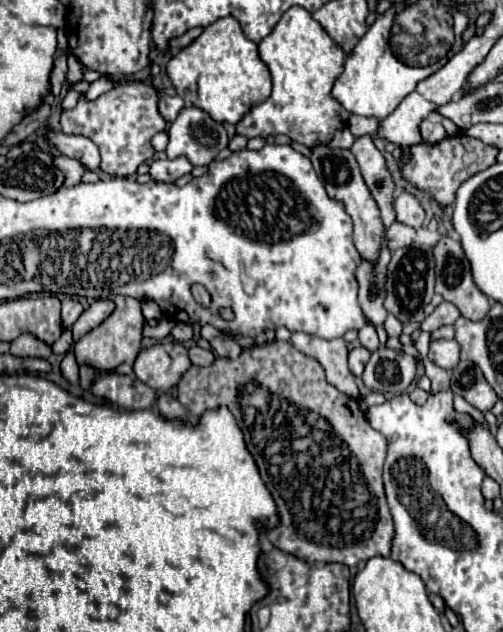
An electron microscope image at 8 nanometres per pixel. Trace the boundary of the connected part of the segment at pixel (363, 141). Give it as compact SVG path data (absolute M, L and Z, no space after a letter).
M360 136L350 150L356 156L360 170L362 170L362 178L380 208L384 230L388 230L396 222L396 212L394 212L396 184L394 184L394 178L386 166L386 158L374 146L372 136Z

